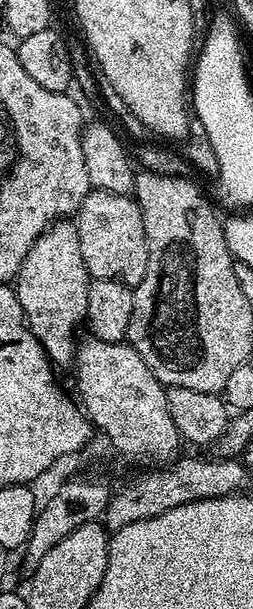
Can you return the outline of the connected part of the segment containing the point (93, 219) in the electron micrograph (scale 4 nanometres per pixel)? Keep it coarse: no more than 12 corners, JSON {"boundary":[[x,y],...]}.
{"boundary":[[90,190],[76,213],[90,280],[137,287],[149,246],[136,198]]}

